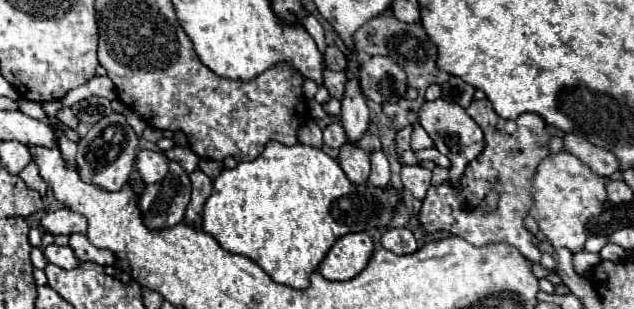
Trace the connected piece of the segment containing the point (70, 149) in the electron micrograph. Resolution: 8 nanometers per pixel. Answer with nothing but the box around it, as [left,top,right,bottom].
[51,127,77,169]

